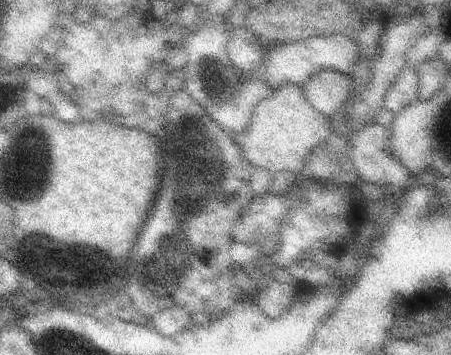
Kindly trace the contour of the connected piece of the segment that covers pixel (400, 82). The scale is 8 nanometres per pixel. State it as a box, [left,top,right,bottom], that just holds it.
[384,66,420,114]

